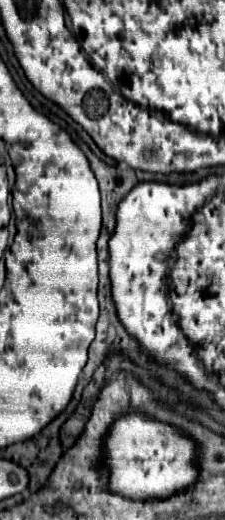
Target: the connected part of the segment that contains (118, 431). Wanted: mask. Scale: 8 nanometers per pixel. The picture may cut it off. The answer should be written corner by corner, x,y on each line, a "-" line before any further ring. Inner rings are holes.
141,413
121,415
111,425
105,449
105,465
111,471
111,491
133,499
167,497
197,479
197,467
193,463
197,449
195,441
181,437
173,427
153,421

